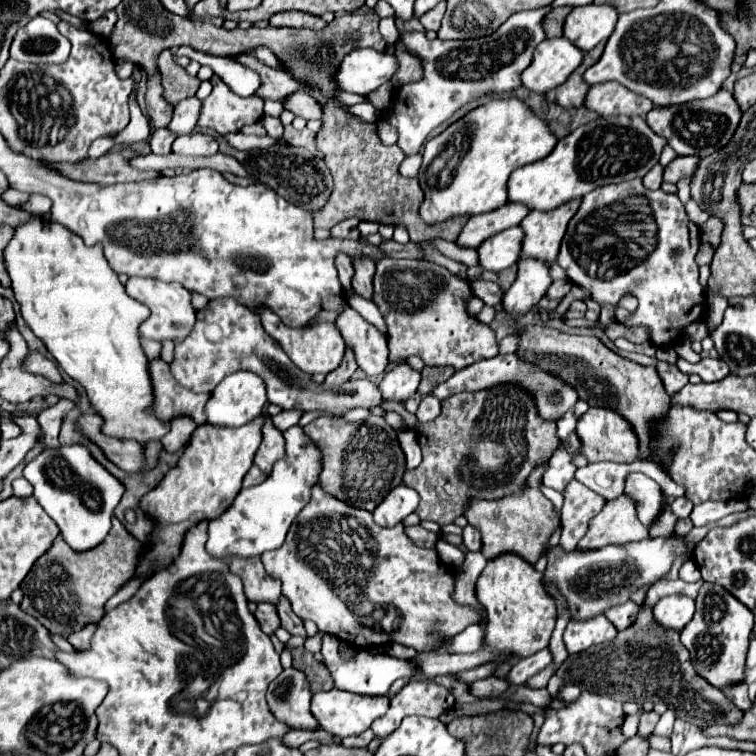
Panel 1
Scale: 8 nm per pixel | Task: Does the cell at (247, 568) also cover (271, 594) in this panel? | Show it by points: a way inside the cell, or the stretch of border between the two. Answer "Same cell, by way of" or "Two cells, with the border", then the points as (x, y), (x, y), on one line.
Same cell, by way of (259, 594)

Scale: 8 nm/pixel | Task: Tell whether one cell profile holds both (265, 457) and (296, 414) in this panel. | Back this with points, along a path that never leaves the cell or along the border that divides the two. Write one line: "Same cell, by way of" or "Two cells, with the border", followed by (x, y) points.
Two cells, with the border (271, 417), (275, 427), (277, 427), (277, 429), (279, 429), (279, 431), (283, 433)

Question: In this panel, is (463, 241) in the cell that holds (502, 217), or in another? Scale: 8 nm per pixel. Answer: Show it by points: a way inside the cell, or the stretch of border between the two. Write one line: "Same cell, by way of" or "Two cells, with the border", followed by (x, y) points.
Same cell, by way of (484, 220), (470, 237)

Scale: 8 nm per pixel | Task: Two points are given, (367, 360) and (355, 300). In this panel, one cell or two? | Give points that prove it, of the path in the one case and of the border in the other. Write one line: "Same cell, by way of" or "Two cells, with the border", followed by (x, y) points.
Two cells, with the border (356, 314), (364, 317), (364, 319), (366, 319), (366, 321), (368, 321), (370, 325), (377, 327), (385, 336), (387, 336)

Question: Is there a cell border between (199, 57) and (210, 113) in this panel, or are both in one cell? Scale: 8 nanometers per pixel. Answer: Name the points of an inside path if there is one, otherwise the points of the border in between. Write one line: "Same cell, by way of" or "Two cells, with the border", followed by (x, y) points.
Two cells, with the border (214, 75), (222, 79), (240, 97), (246, 98), (255, 95)

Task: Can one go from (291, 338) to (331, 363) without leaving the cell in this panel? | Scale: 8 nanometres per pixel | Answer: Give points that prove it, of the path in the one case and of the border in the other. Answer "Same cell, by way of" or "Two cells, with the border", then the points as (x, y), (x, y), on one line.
Same cell, by way of (314, 347)

